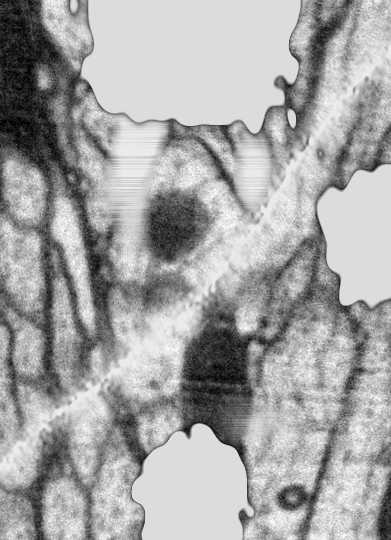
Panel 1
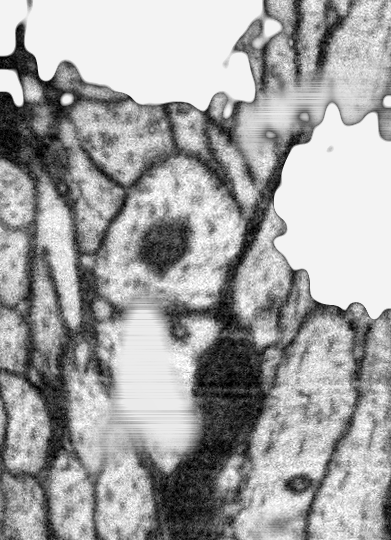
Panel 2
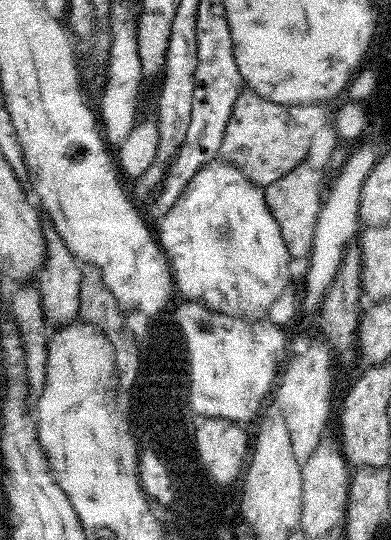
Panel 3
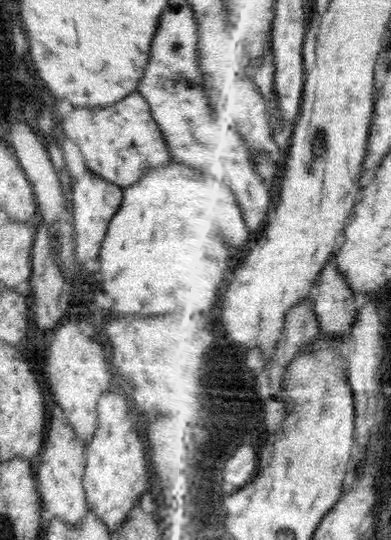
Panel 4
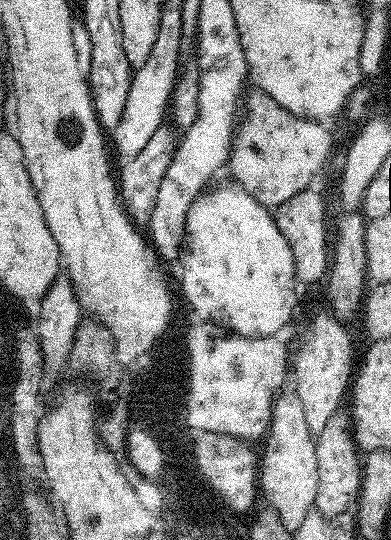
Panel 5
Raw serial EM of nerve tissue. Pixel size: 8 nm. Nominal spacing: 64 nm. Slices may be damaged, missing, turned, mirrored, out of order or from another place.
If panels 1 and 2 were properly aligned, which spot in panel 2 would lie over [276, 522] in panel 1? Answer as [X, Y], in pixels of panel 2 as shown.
[281, 509]

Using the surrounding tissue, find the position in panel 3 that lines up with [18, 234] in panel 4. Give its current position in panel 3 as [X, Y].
[378, 230]

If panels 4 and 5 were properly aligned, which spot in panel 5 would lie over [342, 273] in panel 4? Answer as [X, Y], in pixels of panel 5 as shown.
[47, 266]

